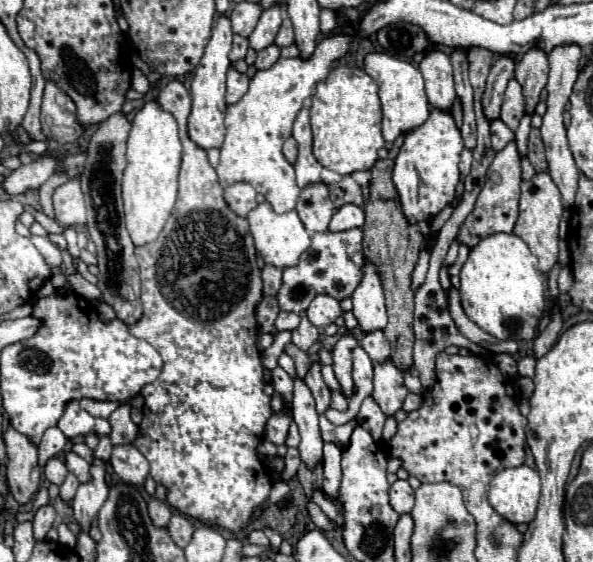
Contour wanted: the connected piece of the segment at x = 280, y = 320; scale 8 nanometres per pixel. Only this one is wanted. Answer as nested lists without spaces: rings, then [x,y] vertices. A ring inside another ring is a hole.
[[[279,312],[277,320],[275,320],[275,328],[279,332],[283,332],[283,330],[295,330],[299,326],[299,320],[301,320],[301,316],[295,314],[295,312]]]

